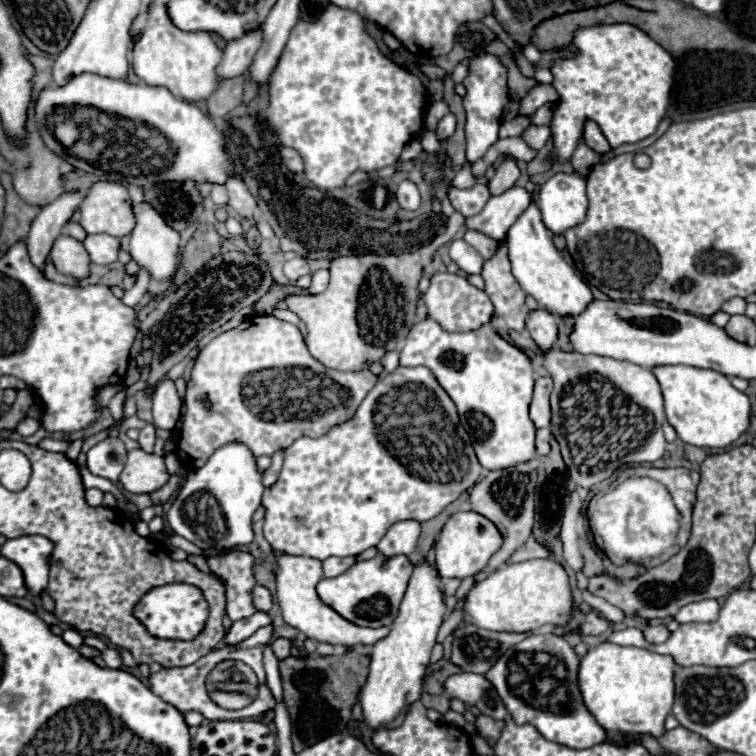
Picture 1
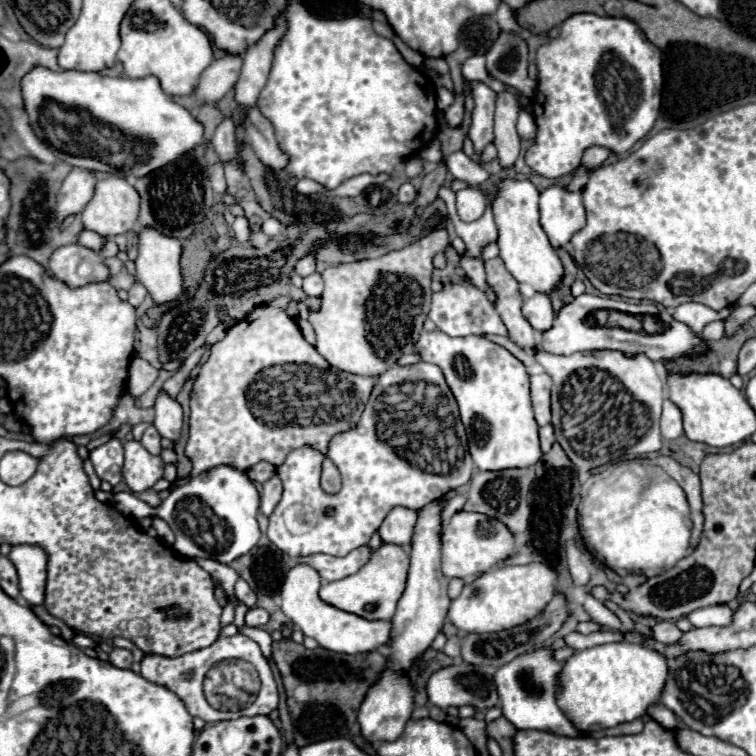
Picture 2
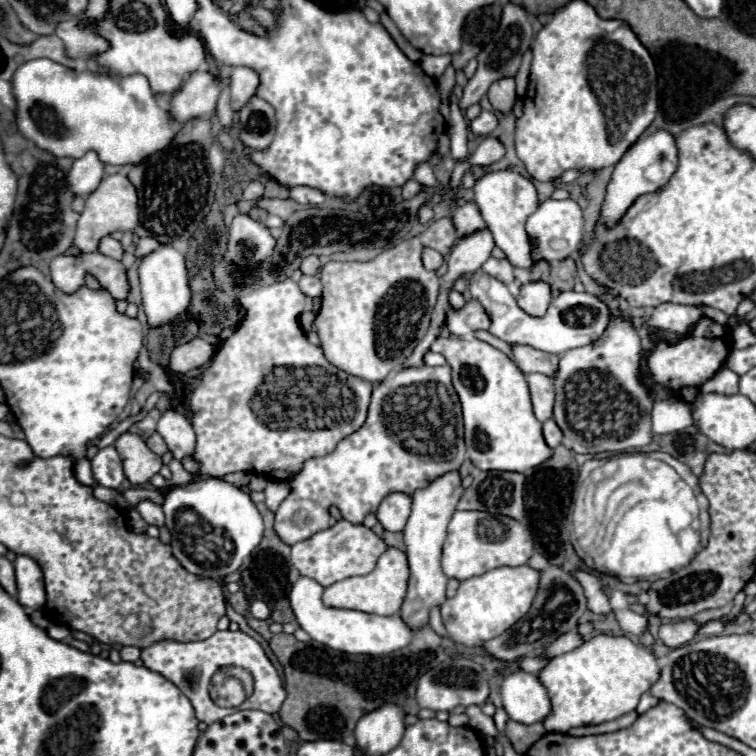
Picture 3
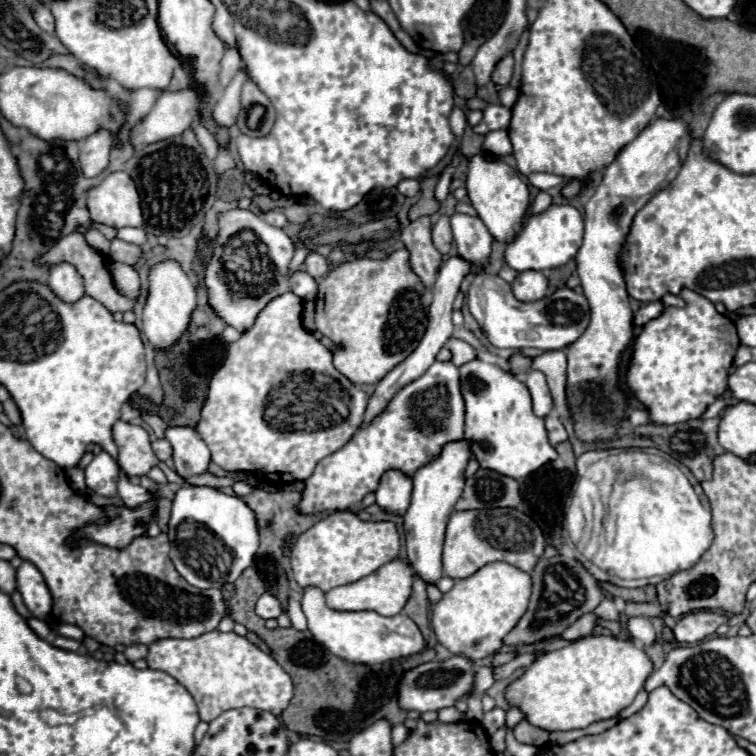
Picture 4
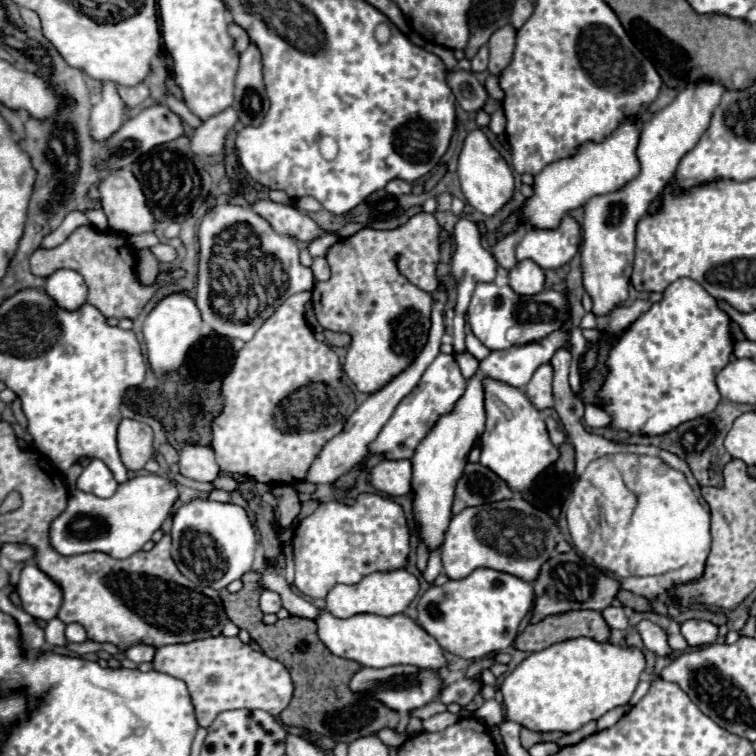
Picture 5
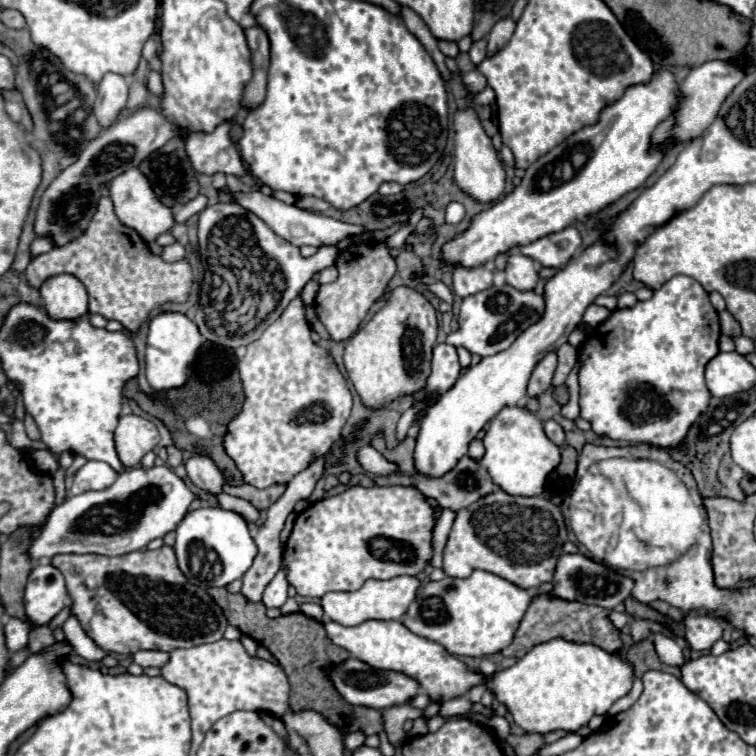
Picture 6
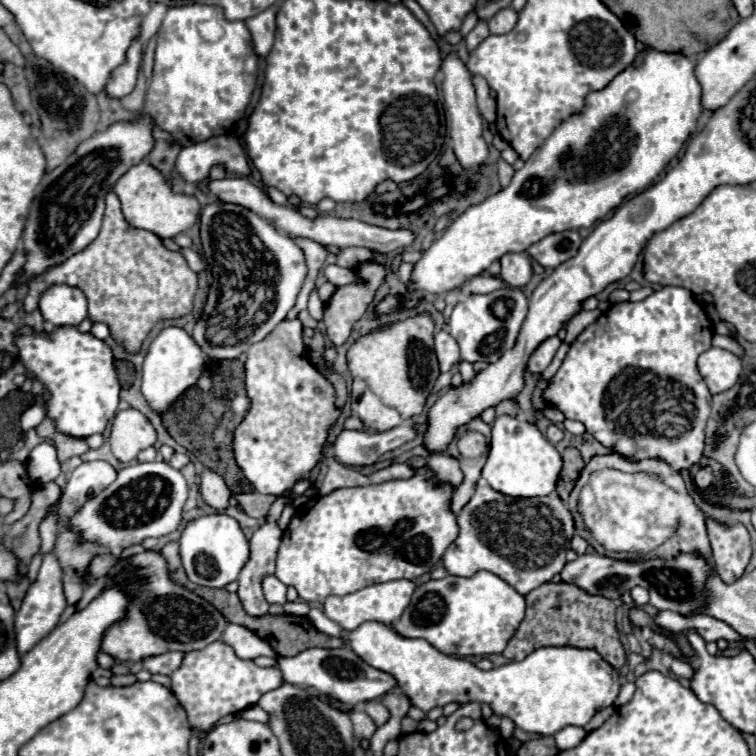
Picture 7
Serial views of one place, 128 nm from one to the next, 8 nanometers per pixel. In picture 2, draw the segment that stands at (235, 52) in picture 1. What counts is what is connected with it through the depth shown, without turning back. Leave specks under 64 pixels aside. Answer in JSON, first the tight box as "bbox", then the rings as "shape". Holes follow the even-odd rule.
{"bbox":[194,54,242,104],"shape":[[[226,54],[218,60],[214,60],[202,74],[194,88],[194,96],[200,102],[216,104],[220,98],[224,98],[236,84],[242,68],[242,58]]]}

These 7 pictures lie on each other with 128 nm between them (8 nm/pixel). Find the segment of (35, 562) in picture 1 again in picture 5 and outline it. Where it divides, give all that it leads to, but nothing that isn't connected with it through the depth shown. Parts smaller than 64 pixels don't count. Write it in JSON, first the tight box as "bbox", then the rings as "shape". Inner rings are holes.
{"bbox":[16,564,62,620],"shape":[[[36,564],[24,566],[16,590],[20,594],[22,608],[30,616],[42,620],[56,618],[62,606],[62,588],[48,574],[44,574]]]}

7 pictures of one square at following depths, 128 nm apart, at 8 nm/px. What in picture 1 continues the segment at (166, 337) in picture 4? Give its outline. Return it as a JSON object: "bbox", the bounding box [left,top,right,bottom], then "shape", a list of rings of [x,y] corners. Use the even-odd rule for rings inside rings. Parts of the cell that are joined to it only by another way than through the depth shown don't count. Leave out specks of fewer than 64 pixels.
{"bbox":[130,202,180,280],"shape":[[[146,202],[134,204],[134,216],[136,216],[136,228],[132,230],[132,238],[130,238],[130,256],[138,262],[140,268],[148,270],[148,274],[158,280],[170,280],[176,272],[176,258],[178,258],[178,248],[180,248],[180,234],[176,230],[172,230],[170,226],[166,226],[164,218]]]}

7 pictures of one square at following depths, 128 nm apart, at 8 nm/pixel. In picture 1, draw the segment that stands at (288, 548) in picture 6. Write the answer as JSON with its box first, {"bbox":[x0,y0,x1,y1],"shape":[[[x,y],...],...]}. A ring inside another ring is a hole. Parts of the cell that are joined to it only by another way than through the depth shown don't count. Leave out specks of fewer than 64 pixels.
{"bbox":[322,556,356,578],"shape":[[[330,556],[328,560],[324,560],[324,562],[322,562],[324,576],[326,576],[326,578],[340,576],[340,574],[342,574],[342,572],[346,572],[352,564],[356,564],[356,558],[354,558],[354,556],[348,556],[348,558],[336,558],[336,556]]]}

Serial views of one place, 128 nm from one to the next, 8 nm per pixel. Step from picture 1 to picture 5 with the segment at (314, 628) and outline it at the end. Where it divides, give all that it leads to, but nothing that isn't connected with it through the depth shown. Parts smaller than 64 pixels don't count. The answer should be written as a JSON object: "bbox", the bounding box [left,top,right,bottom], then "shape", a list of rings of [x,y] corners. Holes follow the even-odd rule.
{"bbox":[316,610,446,670],"shape":[[[322,610],[316,624],[318,624],[320,640],[326,644],[326,648],[332,654],[348,660],[356,660],[362,666],[386,668],[386,666],[410,664],[424,670],[440,670],[446,666],[444,650],[440,648],[440,644],[404,614],[396,614],[388,618],[378,614],[356,614],[352,618],[340,620],[330,612]]]}

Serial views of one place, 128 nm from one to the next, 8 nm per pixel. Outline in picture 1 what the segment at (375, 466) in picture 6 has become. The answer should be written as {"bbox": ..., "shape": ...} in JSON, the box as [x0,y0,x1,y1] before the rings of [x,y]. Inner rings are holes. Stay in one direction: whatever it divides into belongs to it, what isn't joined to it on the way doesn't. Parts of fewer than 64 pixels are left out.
{"bbox":[378,520,420,556],"shape":[[[400,520],[388,528],[388,532],[378,542],[378,552],[384,556],[410,554],[416,548],[420,536],[420,522],[416,520]]]}

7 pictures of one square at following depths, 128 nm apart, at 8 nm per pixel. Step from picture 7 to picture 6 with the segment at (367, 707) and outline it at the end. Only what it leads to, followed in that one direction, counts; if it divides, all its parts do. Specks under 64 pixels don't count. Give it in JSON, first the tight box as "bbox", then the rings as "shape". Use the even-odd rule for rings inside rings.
{"bbox":[382,704,424,748],"shape":[[[400,704],[400,706],[392,706],[382,710],[382,720],[384,720],[384,730],[388,734],[388,740],[394,748],[398,748],[404,740],[400,740],[400,728],[406,720],[416,720],[424,716],[422,710],[410,706],[410,704]]]}

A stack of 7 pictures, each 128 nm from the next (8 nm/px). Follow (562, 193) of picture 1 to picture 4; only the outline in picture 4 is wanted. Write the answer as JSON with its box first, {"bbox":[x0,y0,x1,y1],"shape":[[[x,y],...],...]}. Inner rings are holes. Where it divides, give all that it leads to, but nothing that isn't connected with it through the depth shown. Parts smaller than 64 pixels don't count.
{"bbox":[504,204,584,272],"shape":[[[570,204],[550,206],[546,212],[534,216],[528,220],[524,232],[508,244],[504,258],[506,264],[512,266],[516,272],[524,270],[546,270],[546,268],[558,268],[564,266],[570,258],[576,256],[584,234],[584,222],[580,212]]]}

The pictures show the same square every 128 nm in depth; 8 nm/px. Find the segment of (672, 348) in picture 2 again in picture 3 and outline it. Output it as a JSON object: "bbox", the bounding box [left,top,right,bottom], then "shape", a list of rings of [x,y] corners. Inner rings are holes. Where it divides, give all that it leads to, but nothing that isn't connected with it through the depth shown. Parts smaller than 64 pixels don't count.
{"bbox":[470,270,608,356],"shape":[[[478,270],[470,276],[470,294],[474,300],[478,300],[484,310],[490,316],[490,328],[488,332],[510,346],[514,344],[526,344],[532,348],[538,348],[542,352],[558,354],[562,356],[570,348],[578,348],[588,344],[590,340],[596,340],[604,328],[608,326],[608,308],[602,300],[598,300],[594,294],[588,292],[562,292],[558,298],[554,298],[548,306],[548,312],[544,316],[528,316],[514,300],[506,284],[496,280],[494,276],[488,276],[486,272]]]}

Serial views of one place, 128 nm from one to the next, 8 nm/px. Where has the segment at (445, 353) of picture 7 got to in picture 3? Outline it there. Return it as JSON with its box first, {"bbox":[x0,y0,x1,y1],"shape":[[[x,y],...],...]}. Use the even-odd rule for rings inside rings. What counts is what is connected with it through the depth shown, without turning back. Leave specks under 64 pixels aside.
{"bbox":[274,366,464,546],"shape":[[[450,366],[398,370],[374,388],[364,426],[346,436],[332,454],[310,458],[304,468],[288,480],[292,492],[276,510],[274,530],[292,546],[336,522],[330,516],[330,506],[336,506],[342,518],[352,524],[362,524],[364,516],[376,512],[386,494],[414,494],[414,490],[424,488],[444,472],[458,470],[464,456],[462,410],[452,386]],[[440,396],[444,396],[444,404],[440,404]],[[432,406],[438,406],[434,408],[436,412],[424,416]]]}

